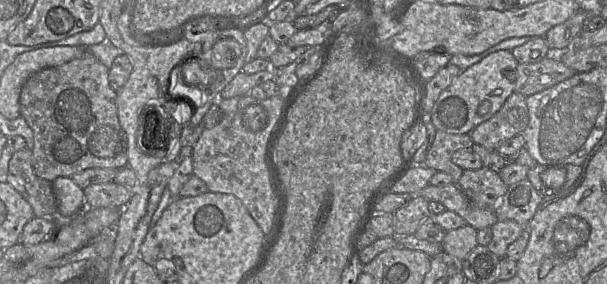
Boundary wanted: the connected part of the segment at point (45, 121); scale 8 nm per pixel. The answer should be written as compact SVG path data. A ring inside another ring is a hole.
M89 50L78 59L63 65L43 69L28 78L21 88L19 105L22 116L33 132L32 166L36 176L53 182L58 177L70 177L87 169L115 169L120 170L128 166L127 137L120 126L117 115L117 92L109 84L109 69L102 64Z

